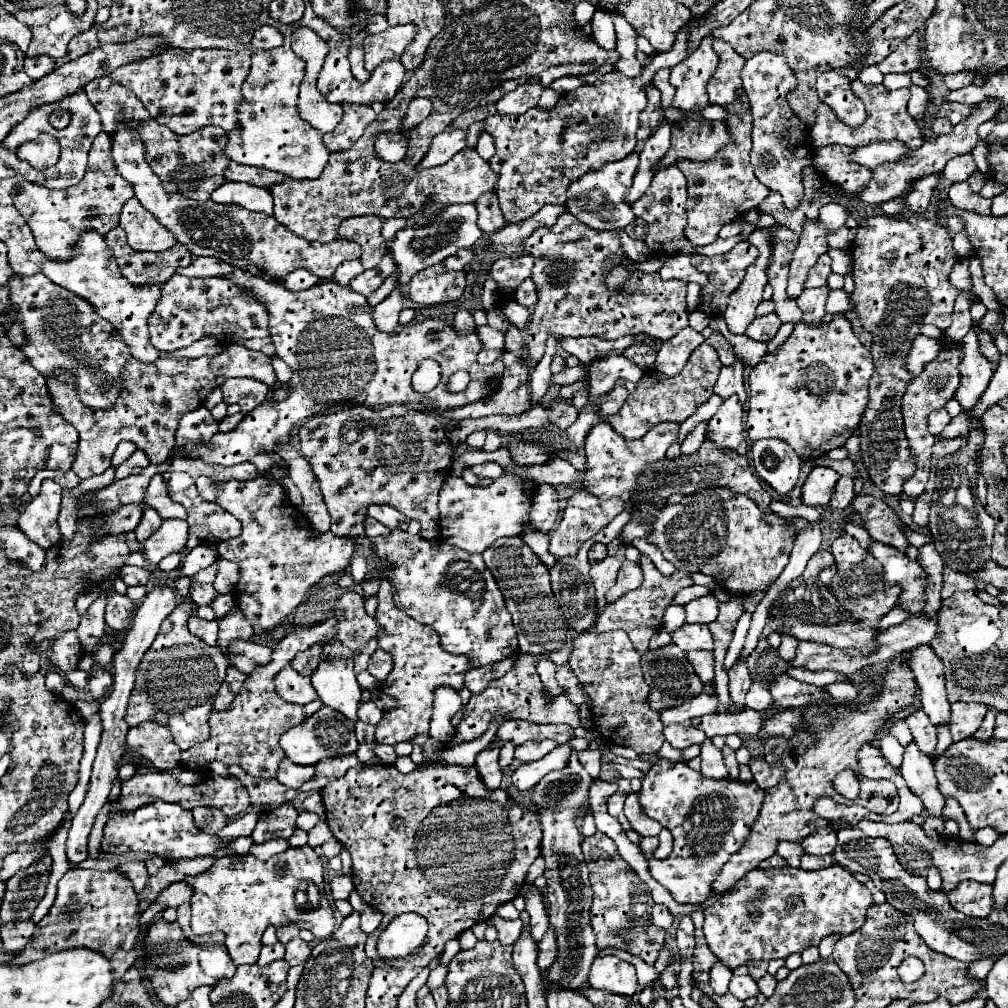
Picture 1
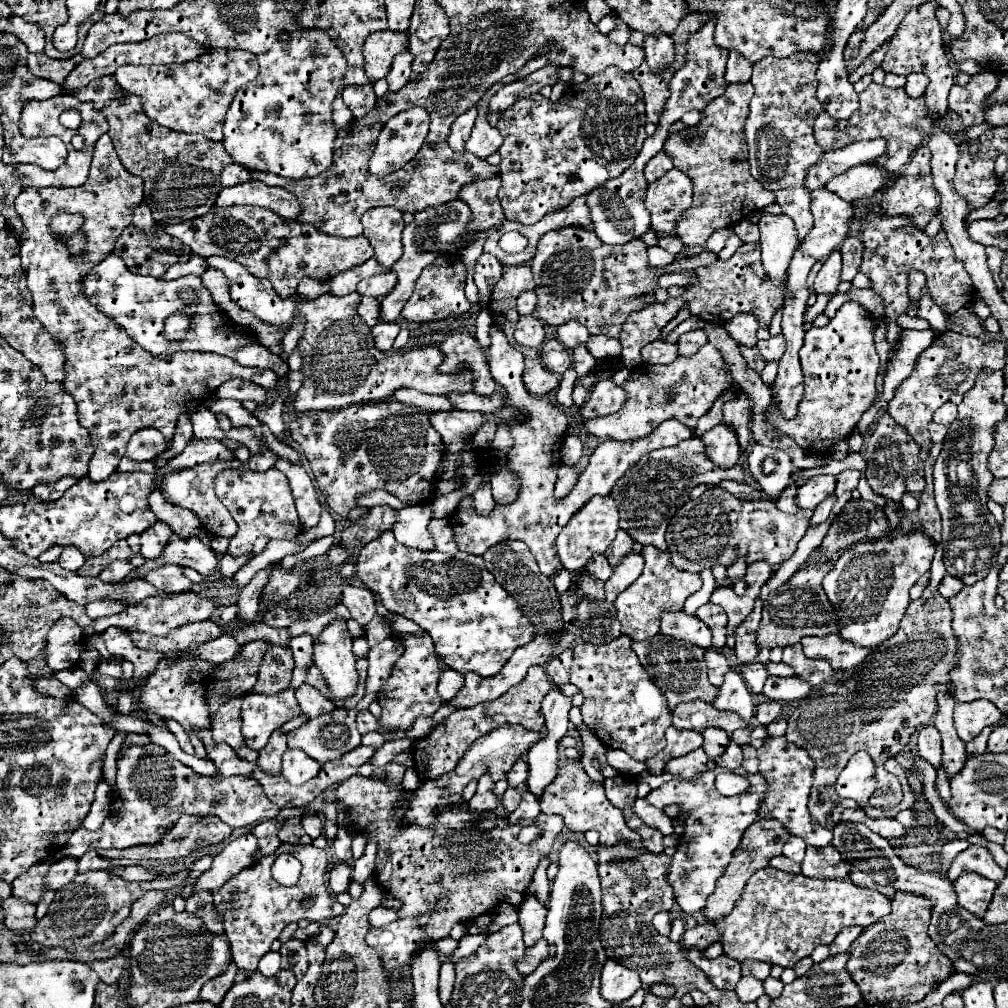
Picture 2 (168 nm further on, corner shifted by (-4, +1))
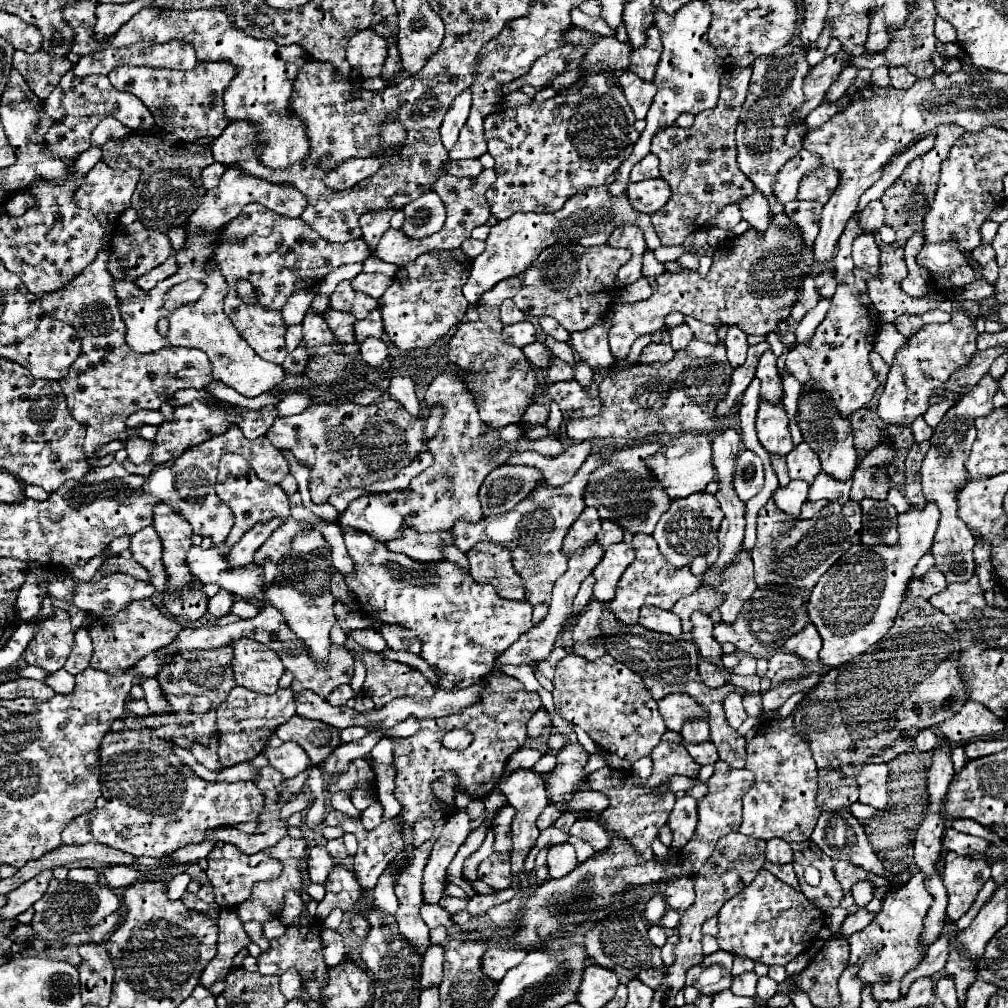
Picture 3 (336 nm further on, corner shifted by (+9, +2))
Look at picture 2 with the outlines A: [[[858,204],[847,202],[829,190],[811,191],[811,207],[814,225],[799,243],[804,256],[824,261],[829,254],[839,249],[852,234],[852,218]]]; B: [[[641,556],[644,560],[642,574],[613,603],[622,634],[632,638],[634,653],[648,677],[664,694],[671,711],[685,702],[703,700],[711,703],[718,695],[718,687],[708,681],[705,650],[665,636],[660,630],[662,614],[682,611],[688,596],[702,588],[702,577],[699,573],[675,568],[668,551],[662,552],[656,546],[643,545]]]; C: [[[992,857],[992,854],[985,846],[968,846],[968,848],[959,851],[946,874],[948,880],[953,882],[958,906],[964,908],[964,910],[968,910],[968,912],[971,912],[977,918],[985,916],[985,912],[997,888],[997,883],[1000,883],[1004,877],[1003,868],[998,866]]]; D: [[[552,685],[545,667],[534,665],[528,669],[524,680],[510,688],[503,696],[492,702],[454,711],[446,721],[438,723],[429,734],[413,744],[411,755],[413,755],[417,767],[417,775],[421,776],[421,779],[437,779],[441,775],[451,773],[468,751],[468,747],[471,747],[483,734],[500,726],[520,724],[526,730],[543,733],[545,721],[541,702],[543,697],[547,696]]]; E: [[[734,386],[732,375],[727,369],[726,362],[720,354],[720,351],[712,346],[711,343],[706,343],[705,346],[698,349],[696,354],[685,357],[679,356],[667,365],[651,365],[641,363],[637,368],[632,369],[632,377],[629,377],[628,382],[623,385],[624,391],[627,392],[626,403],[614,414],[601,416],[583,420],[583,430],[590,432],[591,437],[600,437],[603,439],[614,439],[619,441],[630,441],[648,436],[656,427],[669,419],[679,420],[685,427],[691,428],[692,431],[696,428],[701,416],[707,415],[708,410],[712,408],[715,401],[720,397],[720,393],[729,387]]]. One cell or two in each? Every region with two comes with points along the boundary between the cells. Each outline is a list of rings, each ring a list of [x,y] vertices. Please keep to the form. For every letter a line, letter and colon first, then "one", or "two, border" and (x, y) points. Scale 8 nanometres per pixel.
A: one
B: two, border (660, 633), (648, 639), (633, 641)
C: two, border (953, 883), (964, 872), (970, 871), (987, 877), (996, 883)
D: one
E: one

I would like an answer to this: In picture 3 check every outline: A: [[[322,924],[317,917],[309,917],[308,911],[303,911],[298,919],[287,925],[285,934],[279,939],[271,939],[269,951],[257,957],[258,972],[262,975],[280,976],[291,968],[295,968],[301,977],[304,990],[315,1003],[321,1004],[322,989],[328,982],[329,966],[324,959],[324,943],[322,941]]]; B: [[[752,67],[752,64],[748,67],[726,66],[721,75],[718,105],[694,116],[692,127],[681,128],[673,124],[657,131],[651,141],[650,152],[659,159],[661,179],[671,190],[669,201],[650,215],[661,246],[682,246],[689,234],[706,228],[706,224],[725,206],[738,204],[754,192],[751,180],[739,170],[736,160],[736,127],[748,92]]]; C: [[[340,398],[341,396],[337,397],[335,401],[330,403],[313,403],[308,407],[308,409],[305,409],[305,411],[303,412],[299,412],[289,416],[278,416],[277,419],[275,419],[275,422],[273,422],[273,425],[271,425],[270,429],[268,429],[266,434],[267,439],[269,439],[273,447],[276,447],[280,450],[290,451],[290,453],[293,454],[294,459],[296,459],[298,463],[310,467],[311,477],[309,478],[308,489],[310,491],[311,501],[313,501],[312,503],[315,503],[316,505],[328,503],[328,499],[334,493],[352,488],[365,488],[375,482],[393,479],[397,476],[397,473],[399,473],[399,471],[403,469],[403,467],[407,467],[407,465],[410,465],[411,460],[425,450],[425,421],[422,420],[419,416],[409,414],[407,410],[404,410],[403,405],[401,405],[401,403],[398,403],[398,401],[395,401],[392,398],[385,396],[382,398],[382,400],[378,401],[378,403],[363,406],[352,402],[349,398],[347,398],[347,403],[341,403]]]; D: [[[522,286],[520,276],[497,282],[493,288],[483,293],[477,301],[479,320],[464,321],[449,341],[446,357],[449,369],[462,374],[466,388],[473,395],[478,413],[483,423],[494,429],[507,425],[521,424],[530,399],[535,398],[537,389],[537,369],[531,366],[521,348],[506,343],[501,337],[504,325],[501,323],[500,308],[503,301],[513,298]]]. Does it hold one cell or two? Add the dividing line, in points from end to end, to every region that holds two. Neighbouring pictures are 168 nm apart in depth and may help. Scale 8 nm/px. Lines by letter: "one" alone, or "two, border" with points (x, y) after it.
A: one
B: one
C: one
D: one

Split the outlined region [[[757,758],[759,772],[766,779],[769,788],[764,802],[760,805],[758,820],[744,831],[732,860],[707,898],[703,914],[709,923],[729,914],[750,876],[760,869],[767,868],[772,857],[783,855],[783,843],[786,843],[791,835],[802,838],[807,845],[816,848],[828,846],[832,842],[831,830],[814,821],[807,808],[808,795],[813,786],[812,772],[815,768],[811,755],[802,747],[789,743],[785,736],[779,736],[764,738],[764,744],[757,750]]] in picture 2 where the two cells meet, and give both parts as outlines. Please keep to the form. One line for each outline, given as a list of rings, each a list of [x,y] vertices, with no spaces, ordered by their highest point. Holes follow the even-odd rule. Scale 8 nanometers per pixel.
[[[779,736],[764,738],[764,744],[757,750],[757,758],[759,772],[769,787],[764,802],[760,805],[759,817],[778,820],[790,835],[802,838],[807,845],[816,848],[828,846],[832,842],[833,833],[814,821],[807,808],[815,768],[811,755],[802,747],[789,743],[785,736]]]
[[[758,817],[756,823],[753,823],[742,836],[740,845],[733,853],[732,860],[720,878],[716,881],[714,891],[707,898],[703,914],[709,921],[717,921],[734,908],[738,897],[742,894],[746,882],[760,869],[767,868],[772,857],[783,855],[783,843],[791,838],[790,832],[778,820],[770,817]]]

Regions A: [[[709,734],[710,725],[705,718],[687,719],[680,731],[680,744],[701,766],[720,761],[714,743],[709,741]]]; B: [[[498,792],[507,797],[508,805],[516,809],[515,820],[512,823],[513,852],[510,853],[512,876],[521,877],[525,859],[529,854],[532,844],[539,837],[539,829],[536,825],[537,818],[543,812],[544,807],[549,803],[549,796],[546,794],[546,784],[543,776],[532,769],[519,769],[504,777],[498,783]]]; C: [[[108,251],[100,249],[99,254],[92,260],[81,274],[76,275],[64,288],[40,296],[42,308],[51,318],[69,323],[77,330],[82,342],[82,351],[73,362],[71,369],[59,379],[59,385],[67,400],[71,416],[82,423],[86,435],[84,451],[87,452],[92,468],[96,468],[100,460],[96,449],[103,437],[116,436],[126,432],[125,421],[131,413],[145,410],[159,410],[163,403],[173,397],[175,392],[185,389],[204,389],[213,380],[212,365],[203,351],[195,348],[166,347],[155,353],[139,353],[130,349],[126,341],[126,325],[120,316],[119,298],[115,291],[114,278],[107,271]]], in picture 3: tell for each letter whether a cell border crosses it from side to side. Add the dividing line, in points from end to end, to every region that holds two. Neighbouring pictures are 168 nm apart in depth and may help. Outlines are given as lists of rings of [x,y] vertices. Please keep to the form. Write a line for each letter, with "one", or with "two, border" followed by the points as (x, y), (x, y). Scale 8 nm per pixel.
A: two, border (681, 739), (684, 738), (687, 741), (693, 742), (708, 741)
B: one
C: one

